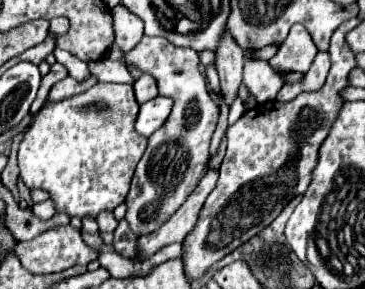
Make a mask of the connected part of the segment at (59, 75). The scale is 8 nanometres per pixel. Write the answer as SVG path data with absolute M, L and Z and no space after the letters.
M55 63L55 65L51 65L51 71L41 79L41 87L39 87L39 93L37 93L37 97L35 97L35 101L33 101L33 105L31 105L31 115L35 115L37 111L39 111L39 107L41 107L41 103L45 103L45 99L47 99L47 95L49 95L49 89L57 83L57 81L61 81L61 79L65 79L69 73L67 73L67 69L65 67L61 67L61 63Z

